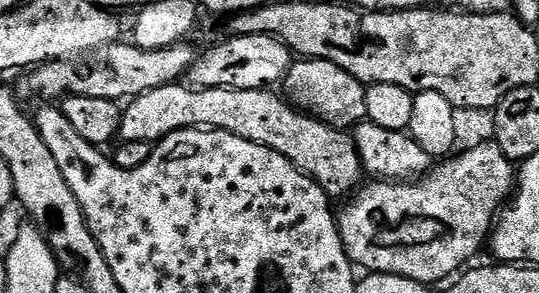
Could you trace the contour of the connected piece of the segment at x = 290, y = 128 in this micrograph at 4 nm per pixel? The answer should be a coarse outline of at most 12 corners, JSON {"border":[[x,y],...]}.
{"border":[[177,81],[135,96],[119,138],[225,131],[282,153],[333,201],[361,186],[347,130],[272,89]]}

